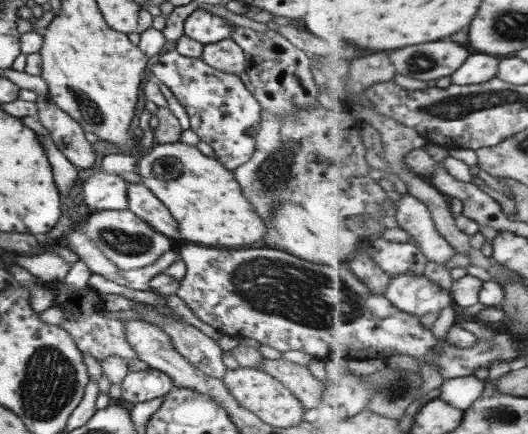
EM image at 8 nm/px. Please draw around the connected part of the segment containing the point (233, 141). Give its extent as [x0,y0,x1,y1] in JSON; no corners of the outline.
[151,50,262,171]

